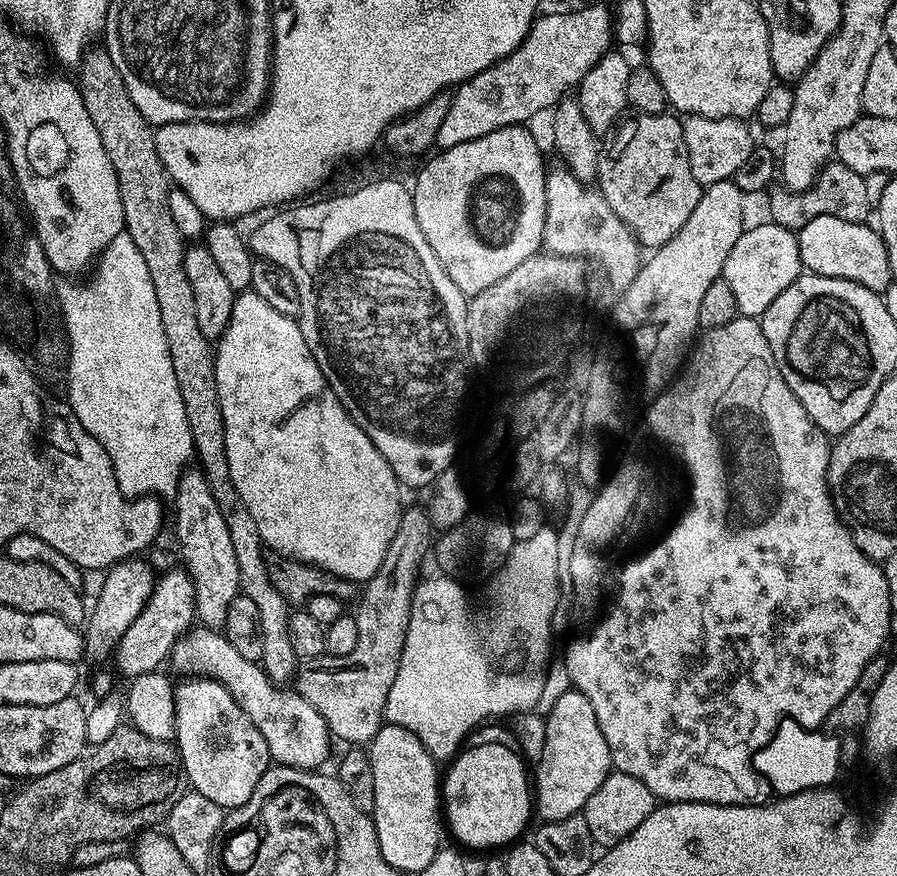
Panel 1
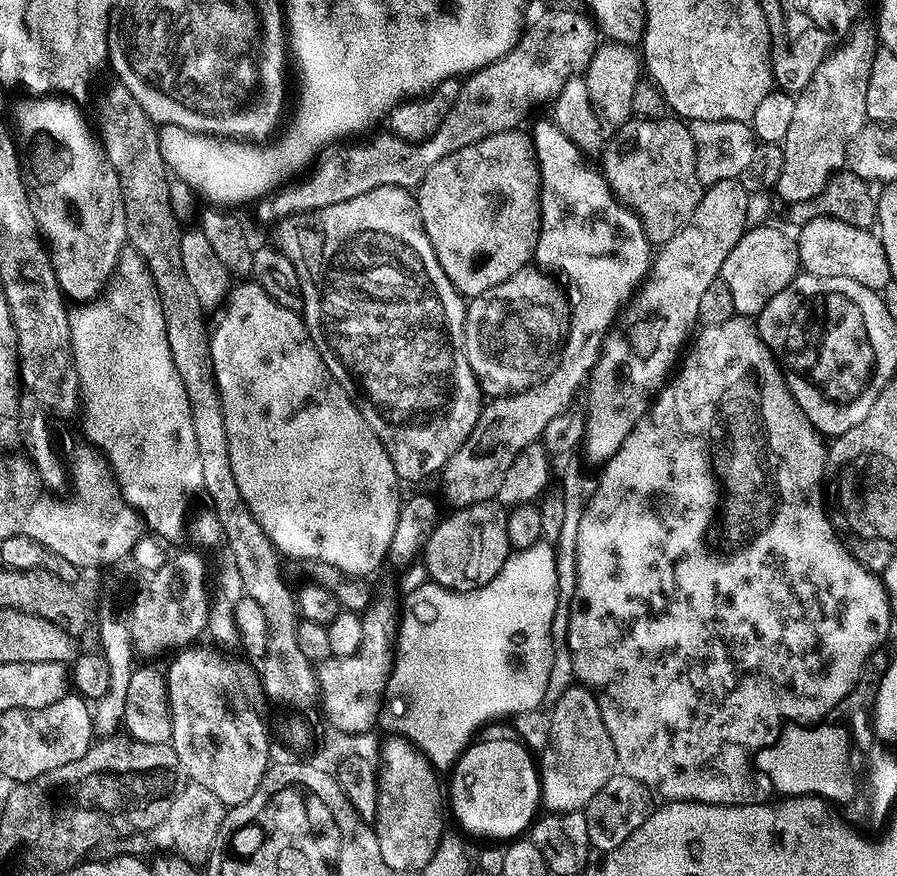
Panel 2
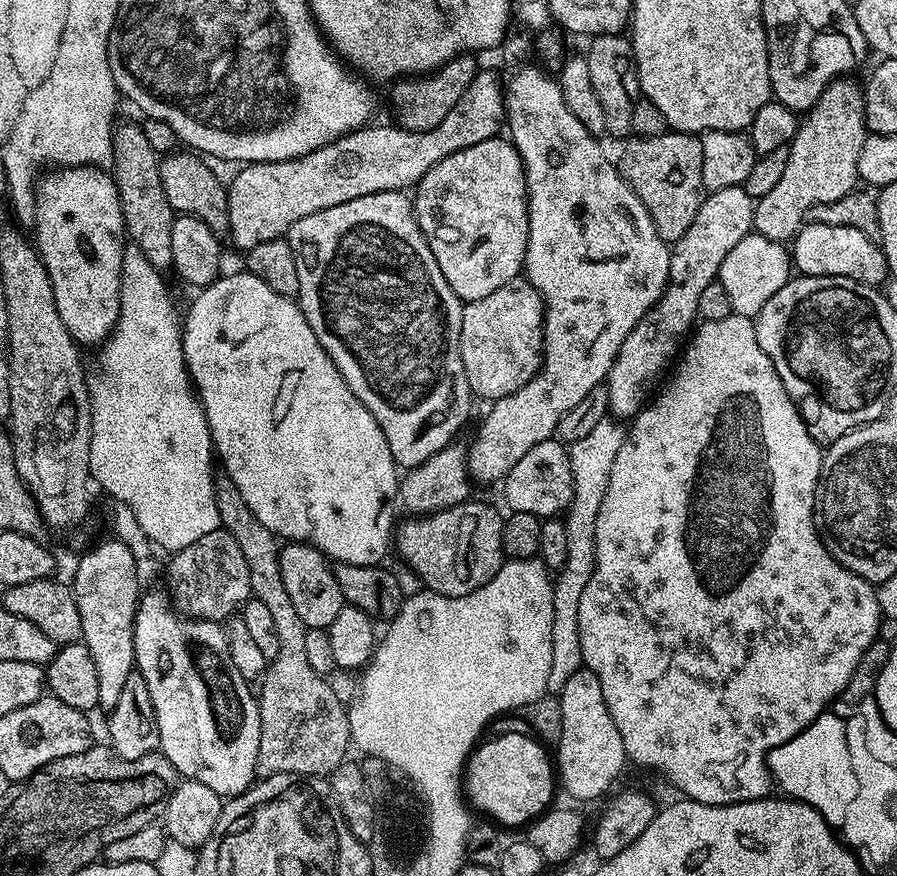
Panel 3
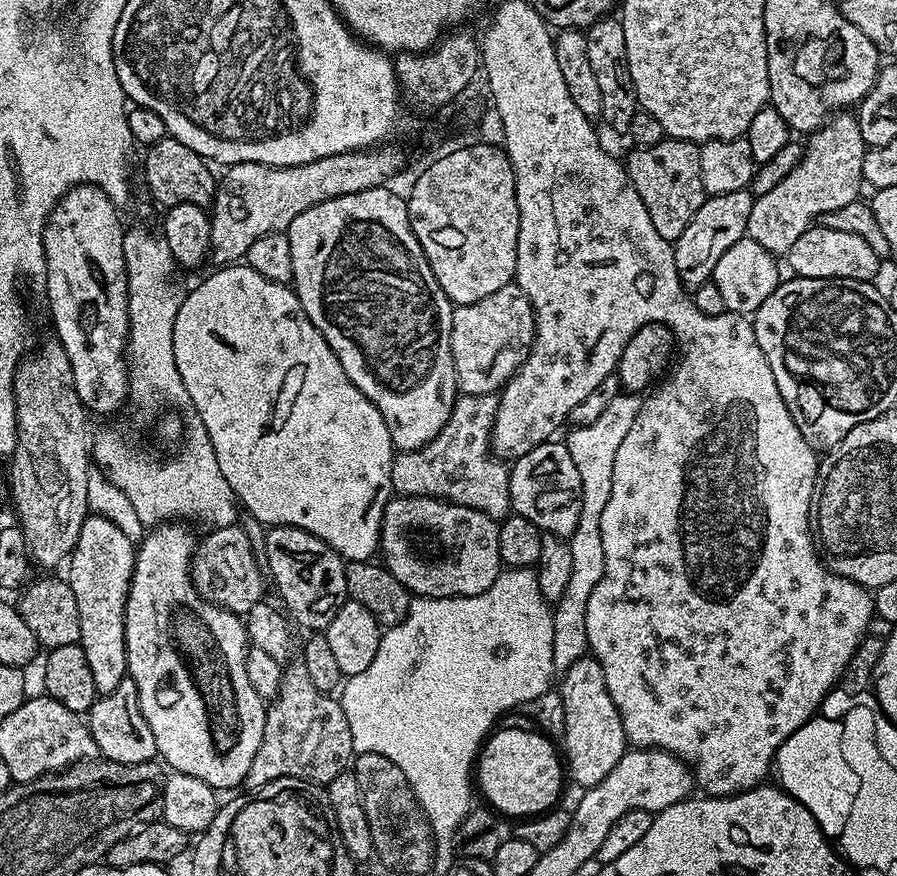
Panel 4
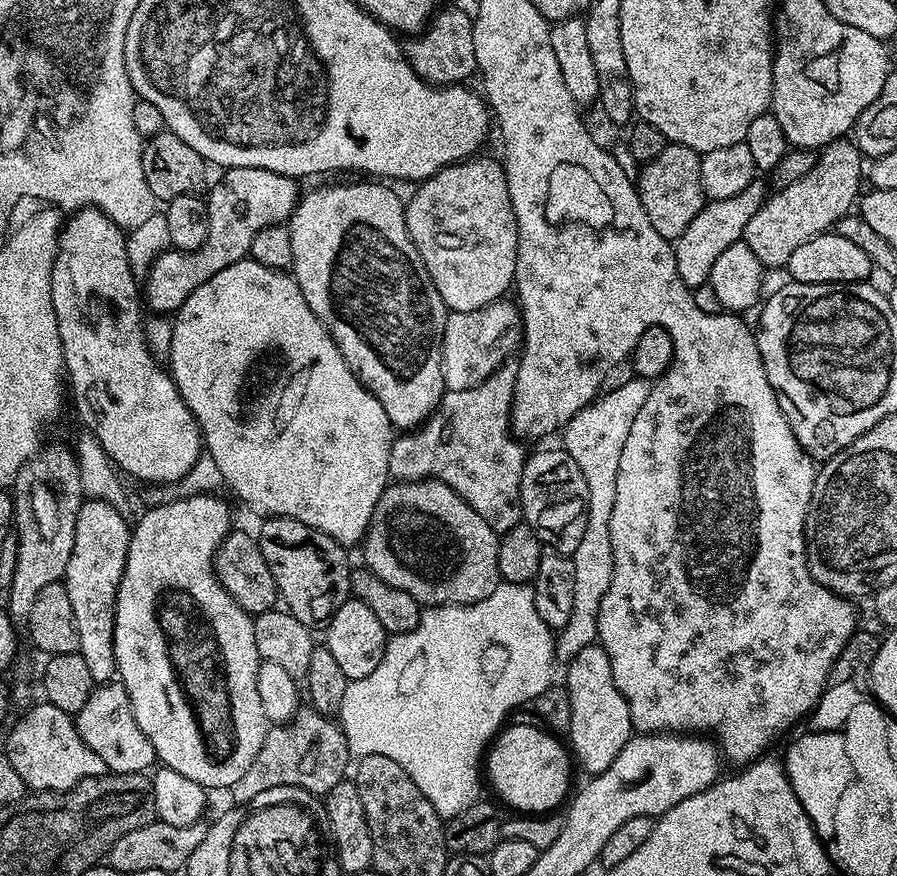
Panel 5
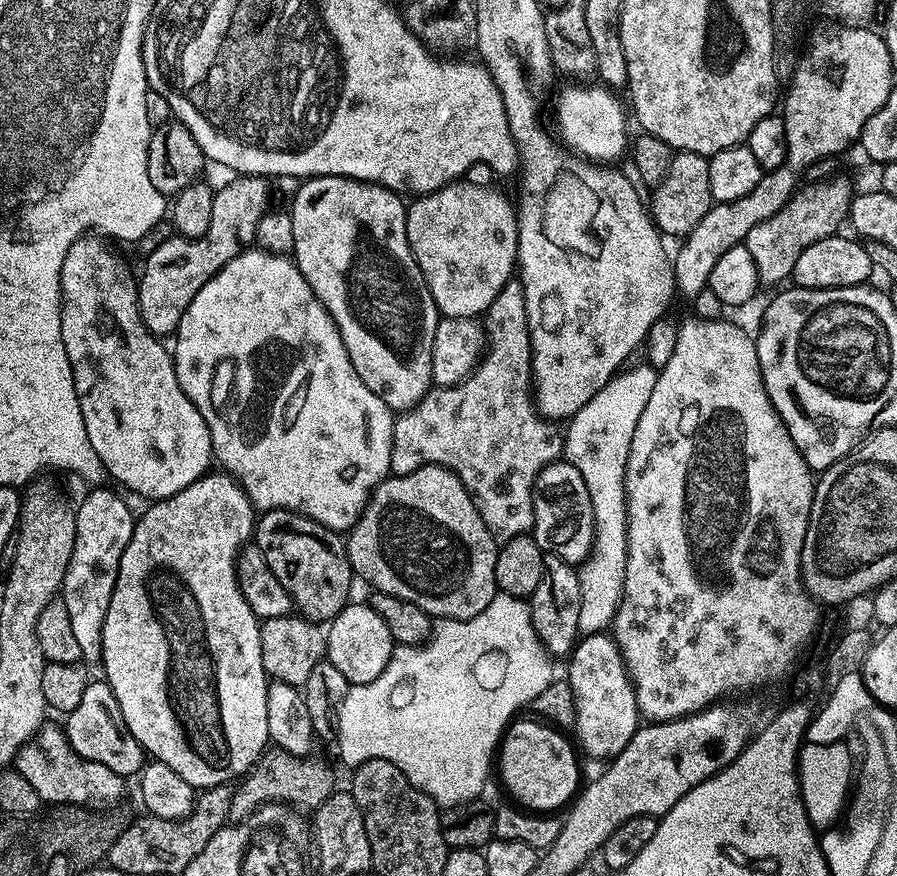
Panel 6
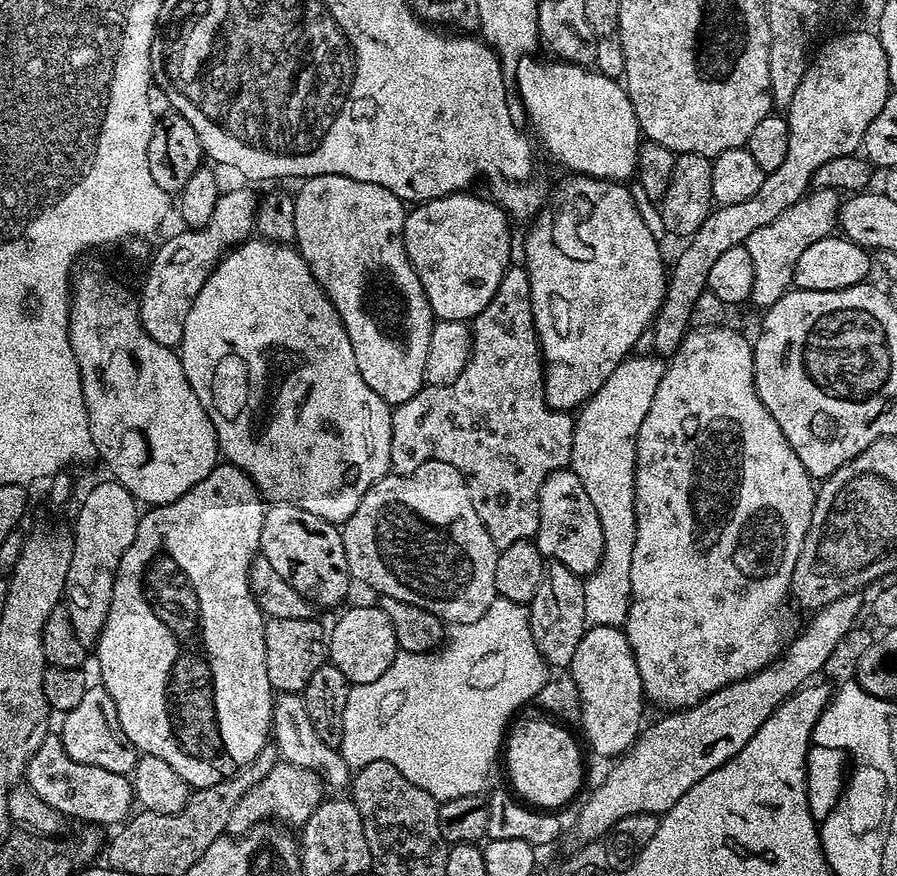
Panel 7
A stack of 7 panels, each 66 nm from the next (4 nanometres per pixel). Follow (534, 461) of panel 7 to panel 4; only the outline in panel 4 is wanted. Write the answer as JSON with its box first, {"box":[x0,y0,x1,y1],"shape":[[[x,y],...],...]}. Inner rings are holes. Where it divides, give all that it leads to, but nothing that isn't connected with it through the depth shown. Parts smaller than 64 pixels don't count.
{"box":[392,395,512,522],"shape":[[[457,395],[452,413],[442,430],[426,446],[418,450],[400,452],[392,462],[392,490],[396,496],[434,496],[447,500],[449,504],[461,504],[478,510],[497,522],[512,512],[510,502],[509,465],[492,451],[492,427],[494,414],[498,410],[498,399],[491,396]]]}

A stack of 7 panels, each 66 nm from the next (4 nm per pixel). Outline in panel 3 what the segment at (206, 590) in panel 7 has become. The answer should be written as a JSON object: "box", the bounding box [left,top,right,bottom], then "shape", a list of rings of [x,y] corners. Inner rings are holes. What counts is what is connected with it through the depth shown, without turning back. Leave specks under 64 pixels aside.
{"box":[132,591,260,798],"shape":[[[145,591],[141,595],[139,605],[136,610],[136,621],[132,627],[134,634],[134,654],[136,655],[135,671],[142,674],[142,678],[146,682],[146,690],[150,690],[150,702],[154,706],[154,714],[156,715],[156,729],[160,735],[159,751],[174,765],[177,773],[183,779],[197,780],[202,782],[202,786],[210,786],[210,790],[214,790],[214,794],[218,794],[222,798],[229,798],[228,796],[243,797],[245,793],[252,788],[252,779],[258,776],[258,769],[256,763],[258,762],[258,742],[260,741],[260,706],[257,697],[250,689],[249,681],[243,680],[240,677],[240,671],[232,665],[230,658],[230,646],[228,645],[228,635],[224,633],[223,627],[215,620],[197,620],[189,618],[187,615],[181,614],[174,607],[173,601],[170,599],[167,591],[148,592]],[[236,708],[236,716],[232,716],[228,720],[228,724],[232,729],[228,733],[224,733],[220,729],[220,720],[216,717],[216,712],[232,712]]]}

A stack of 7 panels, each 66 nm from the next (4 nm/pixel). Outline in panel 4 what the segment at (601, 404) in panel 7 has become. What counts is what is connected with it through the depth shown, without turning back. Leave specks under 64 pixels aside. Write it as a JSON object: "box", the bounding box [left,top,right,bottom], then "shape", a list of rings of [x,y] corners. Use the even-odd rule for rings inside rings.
{"box":[552,394,641,674],"shape":[[[636,394],[618,395],[606,410],[590,425],[573,427],[566,437],[570,458],[578,466],[578,478],[582,478],[582,510],[578,514],[578,526],[574,526],[572,535],[566,543],[574,558],[570,569],[570,582],[566,582],[566,591],[562,598],[555,601],[552,621],[554,622],[554,662],[553,669],[563,674],[567,668],[574,666],[578,658],[588,652],[586,638],[586,602],[594,594],[594,586],[604,577],[606,560],[602,554],[602,510],[606,510],[606,501],[610,499],[610,485],[614,482],[614,462],[618,458],[618,446],[626,438],[634,418],[640,413],[641,397]]]}

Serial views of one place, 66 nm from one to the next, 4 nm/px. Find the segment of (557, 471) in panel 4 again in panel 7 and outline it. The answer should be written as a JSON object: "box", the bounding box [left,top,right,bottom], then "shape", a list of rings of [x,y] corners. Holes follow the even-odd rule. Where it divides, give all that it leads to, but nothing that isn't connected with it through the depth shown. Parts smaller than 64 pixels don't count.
{"box":[534,470,604,577],"shape":[[[571,470],[552,472],[542,482],[538,494],[538,530],[534,537],[538,550],[549,561],[566,566],[577,576],[587,577],[600,565],[604,553],[602,522],[598,522],[598,510],[590,502],[590,494]]]}

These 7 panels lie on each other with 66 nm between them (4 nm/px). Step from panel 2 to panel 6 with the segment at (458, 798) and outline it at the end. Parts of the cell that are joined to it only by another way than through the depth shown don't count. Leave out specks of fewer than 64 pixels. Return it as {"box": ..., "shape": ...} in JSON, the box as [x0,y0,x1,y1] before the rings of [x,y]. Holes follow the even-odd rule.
{"box":[498,718,582,814],"shape":[[[523,718],[509,723],[506,735],[498,745],[498,764],[500,760],[500,780],[505,790],[517,800],[513,800],[517,805],[536,814],[548,814],[560,810],[556,808],[563,809],[577,795],[582,784],[580,768],[576,765],[577,749],[573,741],[564,736],[567,735],[555,727]]]}

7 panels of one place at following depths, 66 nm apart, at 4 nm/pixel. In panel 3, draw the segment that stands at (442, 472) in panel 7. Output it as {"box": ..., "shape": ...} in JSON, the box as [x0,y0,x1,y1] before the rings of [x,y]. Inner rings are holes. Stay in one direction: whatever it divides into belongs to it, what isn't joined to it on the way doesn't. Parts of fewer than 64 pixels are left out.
{"box":[394,502,505,596],"shape":[[[465,502],[455,504],[428,516],[405,519],[405,524],[395,529],[394,548],[412,567],[423,587],[443,596],[465,596],[478,590],[505,563],[502,550],[504,520],[488,504]]]}

